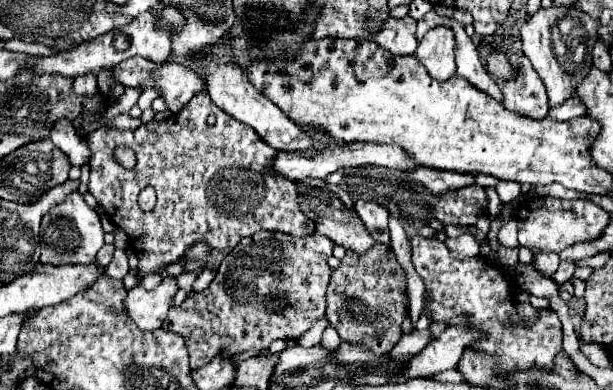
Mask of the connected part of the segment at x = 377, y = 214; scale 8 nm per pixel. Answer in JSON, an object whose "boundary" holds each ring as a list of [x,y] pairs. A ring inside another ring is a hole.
{"boundary":[[[356,201],[356,213],[366,225],[368,233],[378,241],[390,247],[390,233],[388,233],[388,211],[386,207],[378,203],[366,203],[366,201]]]}

